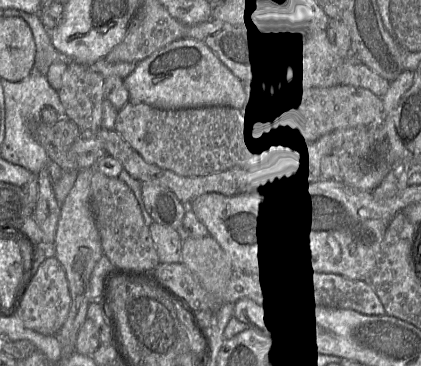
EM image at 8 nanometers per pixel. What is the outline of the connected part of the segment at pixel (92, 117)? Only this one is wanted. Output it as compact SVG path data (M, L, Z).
M71 61L67 64L57 93L65 115L83 132L101 128L105 78L100 73L93 71L89 65Z

